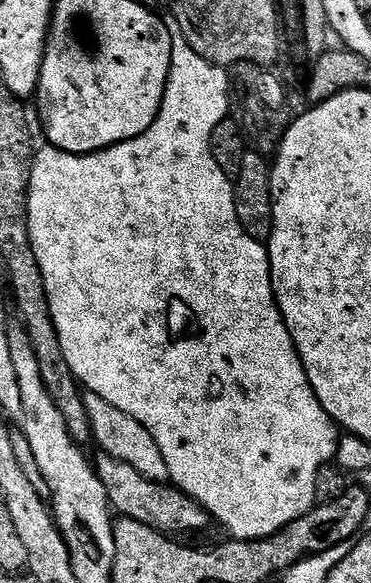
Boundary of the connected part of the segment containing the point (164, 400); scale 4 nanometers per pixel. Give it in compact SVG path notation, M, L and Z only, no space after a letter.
M168 17L166 23L171 37L171 71L157 120L144 134L95 154L70 154L50 144L44 145L44 150L43 147L36 149L31 184L27 187L31 251L37 256L37 264L41 264L45 296L61 340L61 352L65 352L65 360L80 387L101 396L101 400L109 400L109 404L125 412L125 416L133 416L133 420L157 440L157 448L161 448L161 456L165 456L170 485L206 508L212 519L231 533L228 535L232 539L252 542L273 536L316 505L317 472L334 459L341 430L329 412L321 408L321 400L317 400L309 376L305 376L301 356L279 311L271 283L268 247L253 240L253 236L241 228L241 220L237 220L234 181L227 178L217 160L213 160L211 133L223 118L228 117L230 110L227 109L231 106L233 83L228 71L193 52L175 18Z

